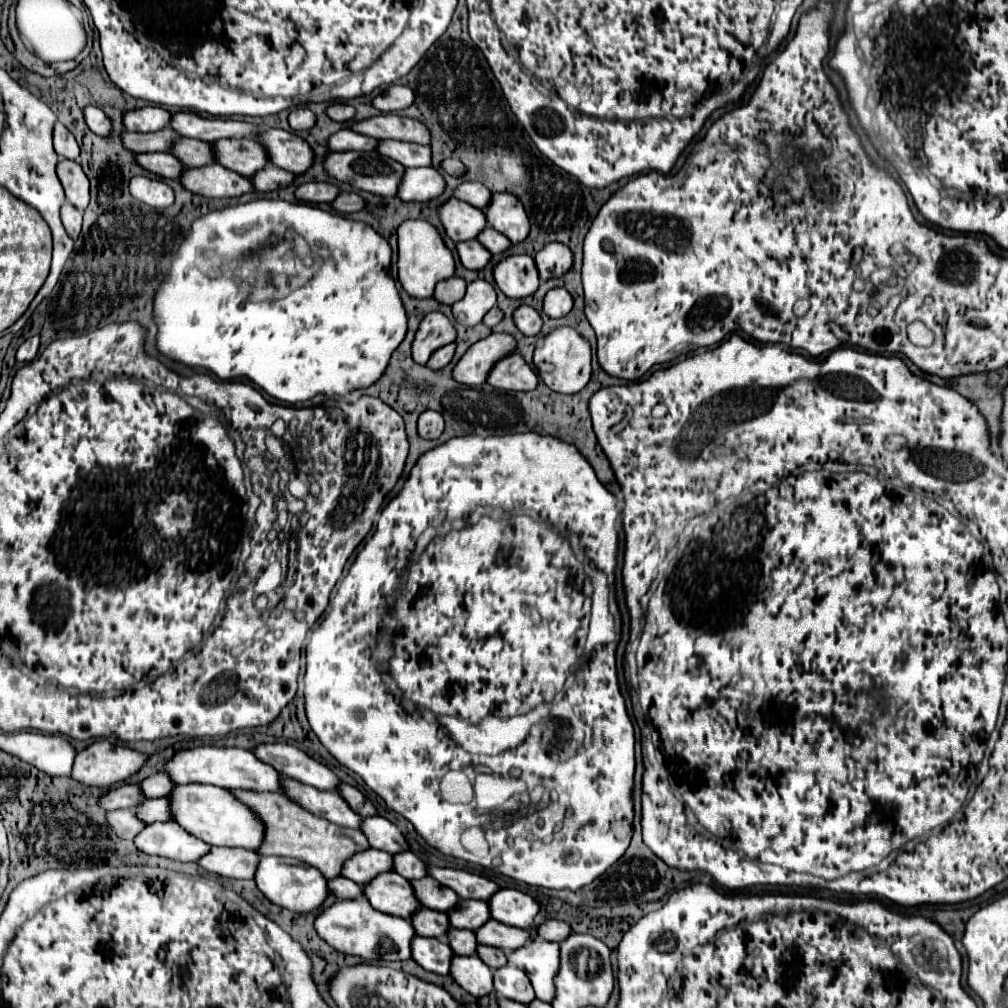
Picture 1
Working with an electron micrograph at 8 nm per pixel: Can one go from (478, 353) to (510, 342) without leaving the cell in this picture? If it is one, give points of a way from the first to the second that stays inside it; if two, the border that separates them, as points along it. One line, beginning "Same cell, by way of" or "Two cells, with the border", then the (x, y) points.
Same cell, by way of (493, 351)

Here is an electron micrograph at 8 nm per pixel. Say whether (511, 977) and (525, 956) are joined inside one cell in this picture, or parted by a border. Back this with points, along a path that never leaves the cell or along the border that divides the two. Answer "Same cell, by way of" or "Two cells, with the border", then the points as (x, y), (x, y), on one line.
Two cells, with the border (508, 964), (522, 969), (528, 976), (537, 998)

